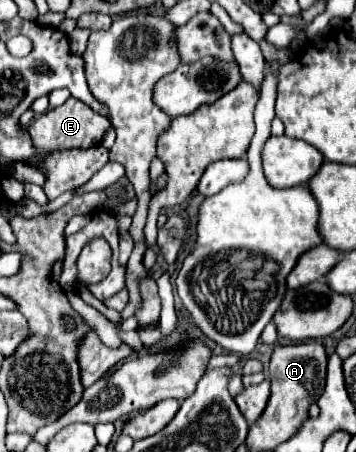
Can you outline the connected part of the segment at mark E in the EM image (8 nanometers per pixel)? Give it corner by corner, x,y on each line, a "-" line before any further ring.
70,97
64,105
50,109
46,113
42,113
40,117
36,117
30,127
28,127
28,135
32,137
32,145
36,149
34,159
30,159
30,163
26,163
28,167
44,173
42,169
42,161
46,155
56,153
56,151
68,151
68,149
90,149
102,143
102,137
106,133
106,129
110,127
110,121
100,117
98,113
94,113
88,105
84,105
80,99

